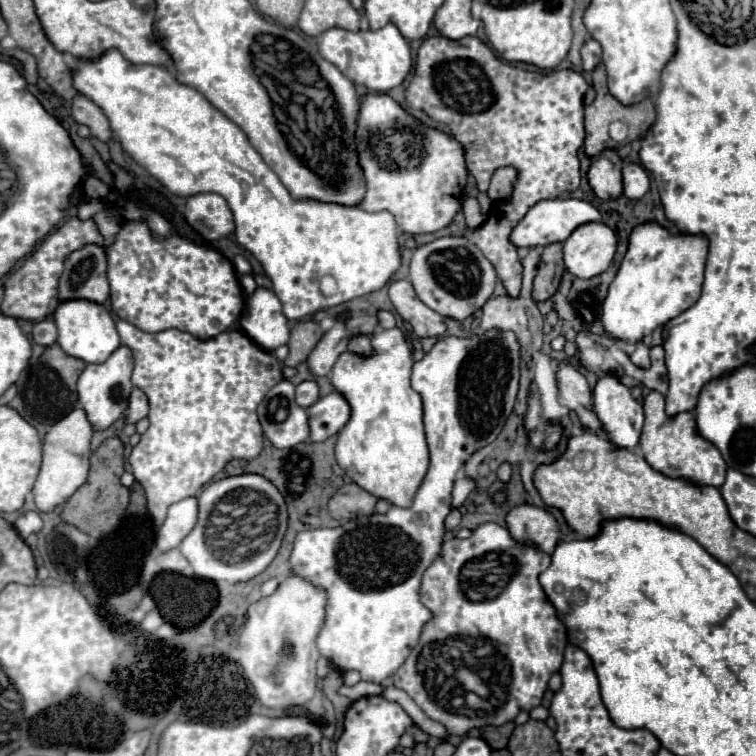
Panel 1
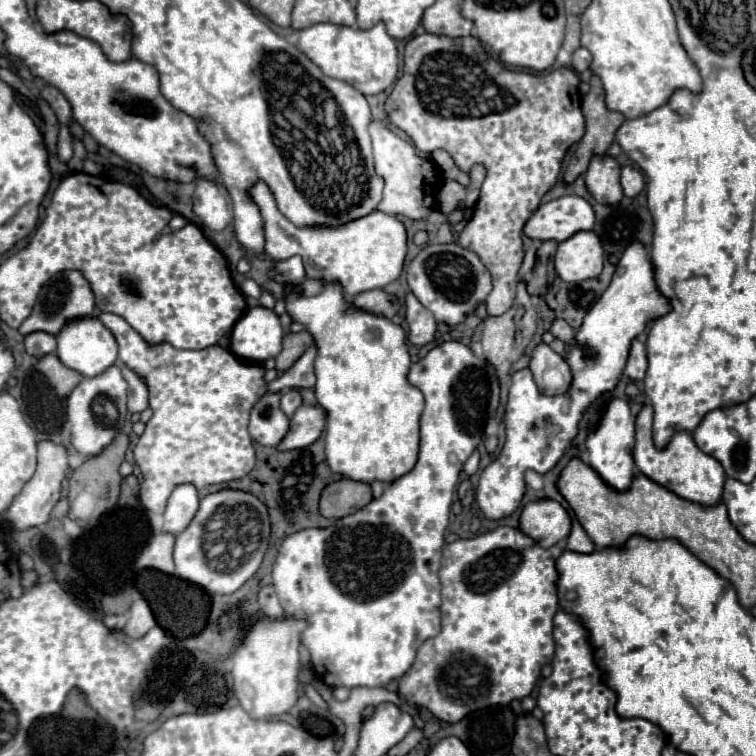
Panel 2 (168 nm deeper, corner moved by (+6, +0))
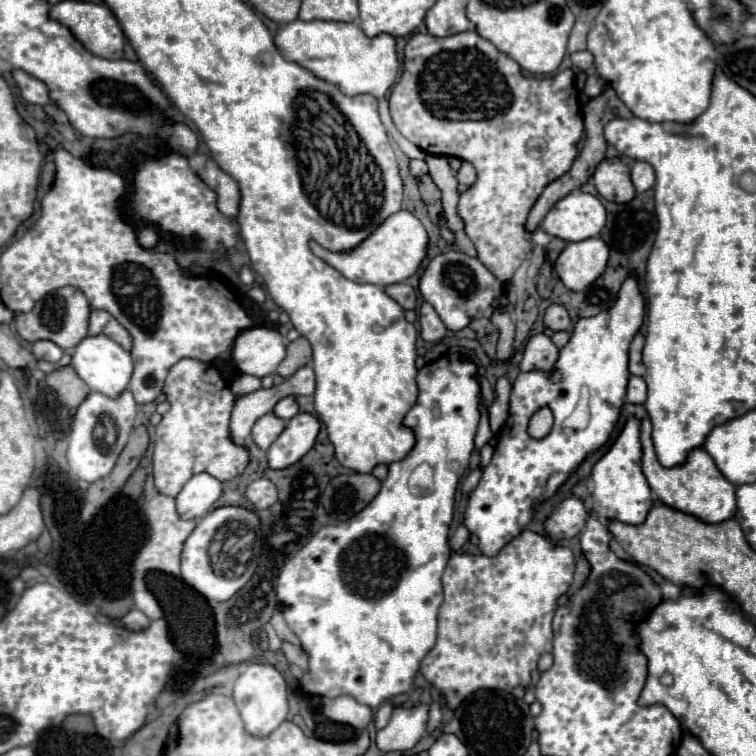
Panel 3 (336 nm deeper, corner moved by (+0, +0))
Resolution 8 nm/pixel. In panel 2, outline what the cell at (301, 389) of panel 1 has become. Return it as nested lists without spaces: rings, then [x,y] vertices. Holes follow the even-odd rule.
[[[288,390],[280,398],[280,408],[282,408],[282,412],[286,416],[292,416],[300,404],[302,404],[302,398],[300,398],[300,394],[296,390]]]

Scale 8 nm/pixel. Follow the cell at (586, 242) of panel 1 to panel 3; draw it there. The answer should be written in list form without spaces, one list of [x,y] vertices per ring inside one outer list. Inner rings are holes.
[[[588,238],[586,242],[570,242],[554,262],[554,270],[566,288],[578,292],[590,286],[608,262],[608,246],[602,238]]]

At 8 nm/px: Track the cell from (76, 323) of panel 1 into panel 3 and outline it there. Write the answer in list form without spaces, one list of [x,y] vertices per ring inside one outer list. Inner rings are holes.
[[[106,334],[86,336],[80,344],[76,344],[72,348],[70,364],[74,366],[78,376],[90,386],[90,390],[98,390],[98,392],[110,394],[110,396],[118,396],[122,390],[126,390],[130,374],[132,374],[130,354],[120,344],[116,344],[112,338],[108,338]]]

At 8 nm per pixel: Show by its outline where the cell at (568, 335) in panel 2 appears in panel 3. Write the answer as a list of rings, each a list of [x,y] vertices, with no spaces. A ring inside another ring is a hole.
[[[550,304],[546,314],[544,314],[544,324],[554,330],[554,332],[562,332],[562,330],[570,330],[572,328],[572,320],[566,312],[564,306],[558,304]]]

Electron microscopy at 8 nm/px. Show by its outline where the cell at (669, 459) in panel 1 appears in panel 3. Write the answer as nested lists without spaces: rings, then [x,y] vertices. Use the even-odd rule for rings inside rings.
[[[650,418],[642,420],[640,440],[642,440],[642,472],[644,472],[644,476],[646,476],[646,480],[650,484],[656,500],[664,502],[670,508],[694,514],[702,522],[710,522],[710,524],[724,522],[724,520],[734,516],[734,512],[736,512],[736,496],[734,496],[736,486],[724,478],[724,474],[718,470],[718,466],[714,464],[714,460],[710,458],[710,454],[704,448],[690,450],[684,464],[664,468],[658,462],[656,452],[654,452]]]

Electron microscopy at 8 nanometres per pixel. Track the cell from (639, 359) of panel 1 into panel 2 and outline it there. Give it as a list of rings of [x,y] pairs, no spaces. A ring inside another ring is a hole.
[[[634,340],[634,342],[632,342],[632,348],[630,348],[630,356],[628,356],[628,364],[626,364],[624,374],[626,374],[630,380],[642,380],[644,374],[646,374],[646,368],[648,368],[646,348],[644,348],[642,342]]]

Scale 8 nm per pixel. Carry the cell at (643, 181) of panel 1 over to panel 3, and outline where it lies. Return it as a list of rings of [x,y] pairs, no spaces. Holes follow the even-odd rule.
[[[636,162],[632,168],[632,184],[636,192],[646,192],[654,184],[654,168],[648,162]]]

